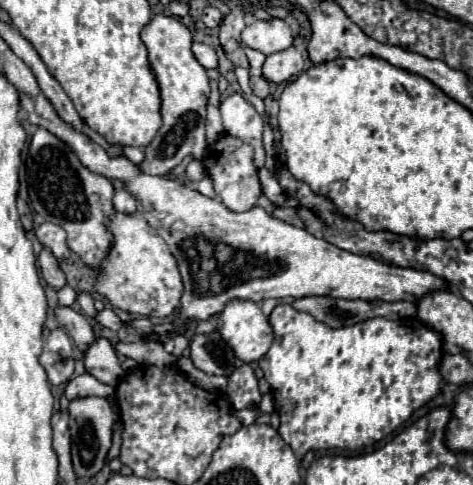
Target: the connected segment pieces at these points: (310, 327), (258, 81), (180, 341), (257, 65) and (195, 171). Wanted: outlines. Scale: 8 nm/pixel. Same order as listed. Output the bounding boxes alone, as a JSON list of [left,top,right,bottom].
[[259,303,445,463],[251,75,269,99],[164,335,189,357],[243,47,265,73],[187,161,205,181]]

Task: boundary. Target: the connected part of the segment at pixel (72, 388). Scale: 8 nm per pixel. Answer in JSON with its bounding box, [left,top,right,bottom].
[65,373,115,401]

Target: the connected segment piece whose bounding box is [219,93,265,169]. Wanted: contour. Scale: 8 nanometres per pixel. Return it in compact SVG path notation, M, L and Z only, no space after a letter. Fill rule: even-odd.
M231 93L221 101L221 117L225 133L239 137L255 149L255 167L265 165L265 145L263 145L263 119L255 107L241 95Z

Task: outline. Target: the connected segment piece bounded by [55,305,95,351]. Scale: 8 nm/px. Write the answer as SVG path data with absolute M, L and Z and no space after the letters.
M57 305L57 307L55 307L55 319L57 319L57 323L73 337L75 345L77 345L81 351L85 351L87 345L95 339L89 321L87 321L79 311L75 311L73 307Z

